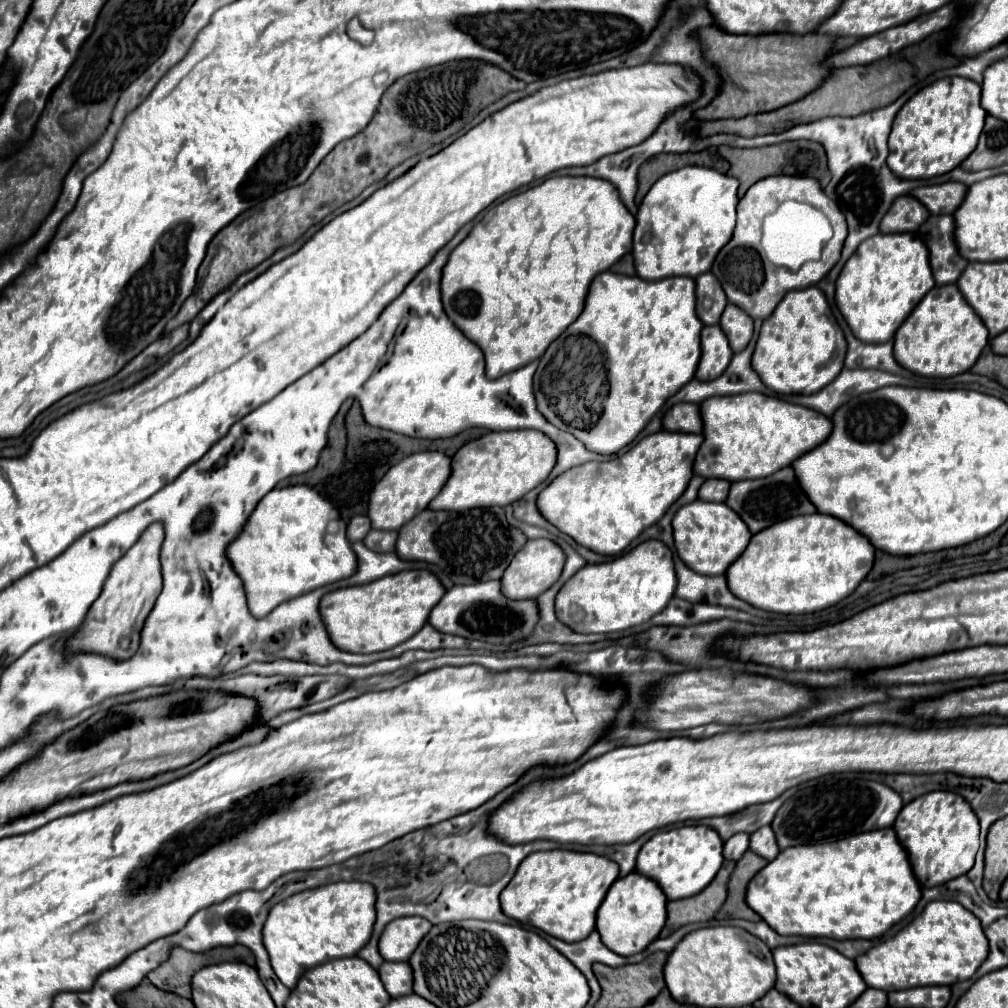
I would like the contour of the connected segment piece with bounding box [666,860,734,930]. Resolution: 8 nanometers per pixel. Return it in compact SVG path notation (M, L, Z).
M724 860L720 872L716 874L716 880L712 880L712 884L704 888L704 892L692 898L668 902L666 926L670 930L678 930L680 926L686 926L692 922L708 922L726 900L726 884L732 870L734 870L734 862Z

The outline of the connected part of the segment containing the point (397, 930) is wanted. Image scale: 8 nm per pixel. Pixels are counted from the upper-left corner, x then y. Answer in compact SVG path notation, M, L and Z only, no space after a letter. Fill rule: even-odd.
M418 916L392 920L380 936L380 954L384 960L408 960L432 924Z

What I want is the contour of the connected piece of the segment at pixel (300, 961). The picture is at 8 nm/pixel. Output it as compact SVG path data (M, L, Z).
M334 882L294 894L276 904L264 924L270 964L286 988L294 988L304 970L334 958L358 954L370 940L376 920L376 890L366 882Z

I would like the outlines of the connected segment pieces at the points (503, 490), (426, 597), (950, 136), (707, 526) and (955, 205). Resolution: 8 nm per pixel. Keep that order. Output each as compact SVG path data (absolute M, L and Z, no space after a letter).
M538 430L488 432L464 444L452 458L452 476L432 500L432 510L470 510L508 506L542 484L556 466L556 444Z
M404 570L376 582L328 592L320 602L320 614L332 642L340 650L358 654L382 652L416 634L444 592L442 582L430 570Z
M942 78L914 94L896 114L888 140L890 170L904 180L942 176L960 166L976 148L986 110L980 106L980 86L968 78Z
M696 500L682 506L672 520L672 528L680 560L684 560L684 564L688 564L688 568L692 568L694 572L706 576L726 574L726 570L740 558L752 538L744 520L740 520L740 516L732 512L732 508L718 502Z
M944 182L936 186L920 186L912 192L930 214L954 214L966 198L968 186L962 182Z

